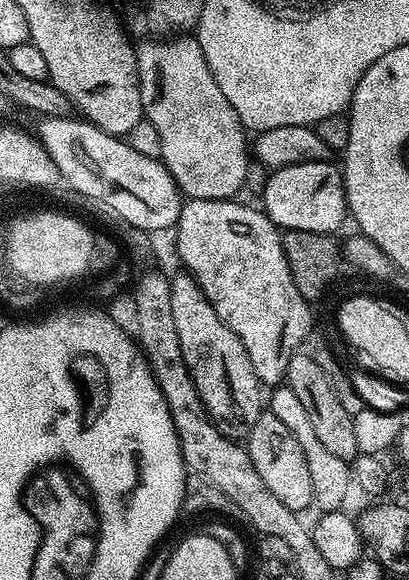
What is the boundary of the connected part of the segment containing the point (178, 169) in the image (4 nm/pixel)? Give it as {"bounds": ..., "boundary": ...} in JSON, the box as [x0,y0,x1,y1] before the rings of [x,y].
{"bounds":[135,37,251,200],"boundary":[[[153,37],[157,39],[149,39],[146,43],[137,43],[135,50],[137,52],[137,72],[139,73],[139,85],[141,86],[141,109],[144,118],[148,119],[151,125],[155,125],[156,132],[159,133],[159,145],[161,146],[161,162],[165,168],[171,173],[171,177],[175,181],[175,185],[180,189],[182,196],[191,199],[224,199],[232,200],[241,191],[241,186],[246,186],[249,172],[251,170],[251,151],[247,146],[247,132],[242,127],[239,117],[235,113],[235,109],[231,105],[231,101],[227,101],[227,97],[223,97],[223,89],[219,89],[219,85],[215,85],[215,77],[213,71],[207,69],[207,57],[203,57],[203,49],[197,44],[196,38],[193,37]]]}

